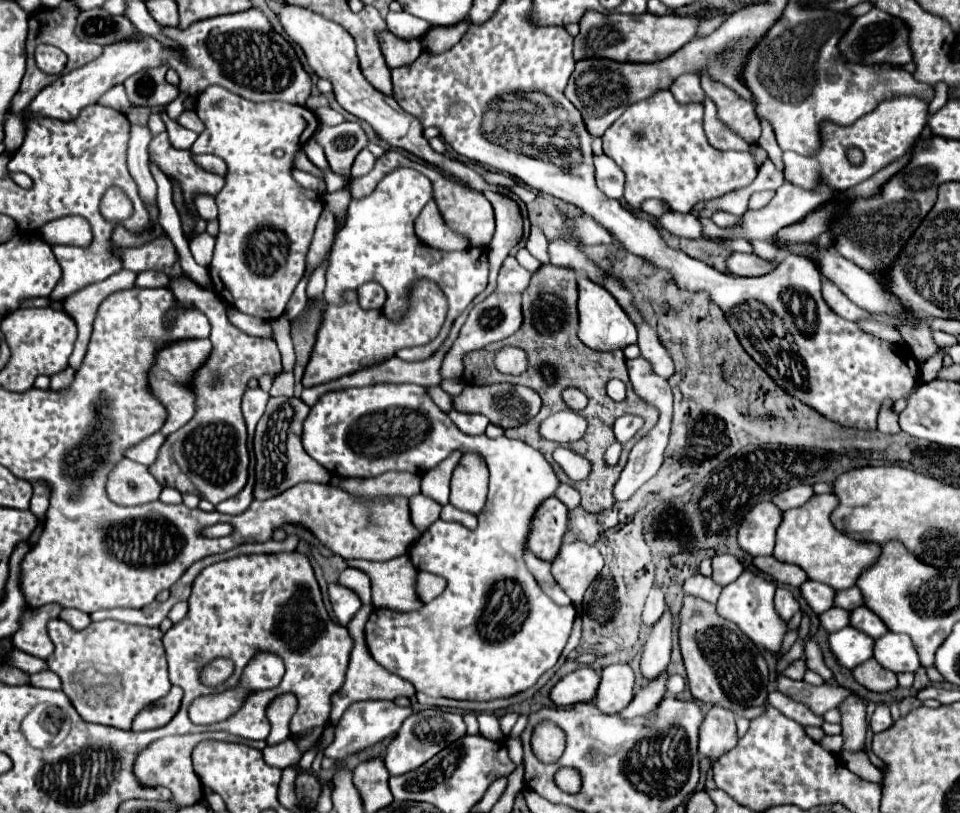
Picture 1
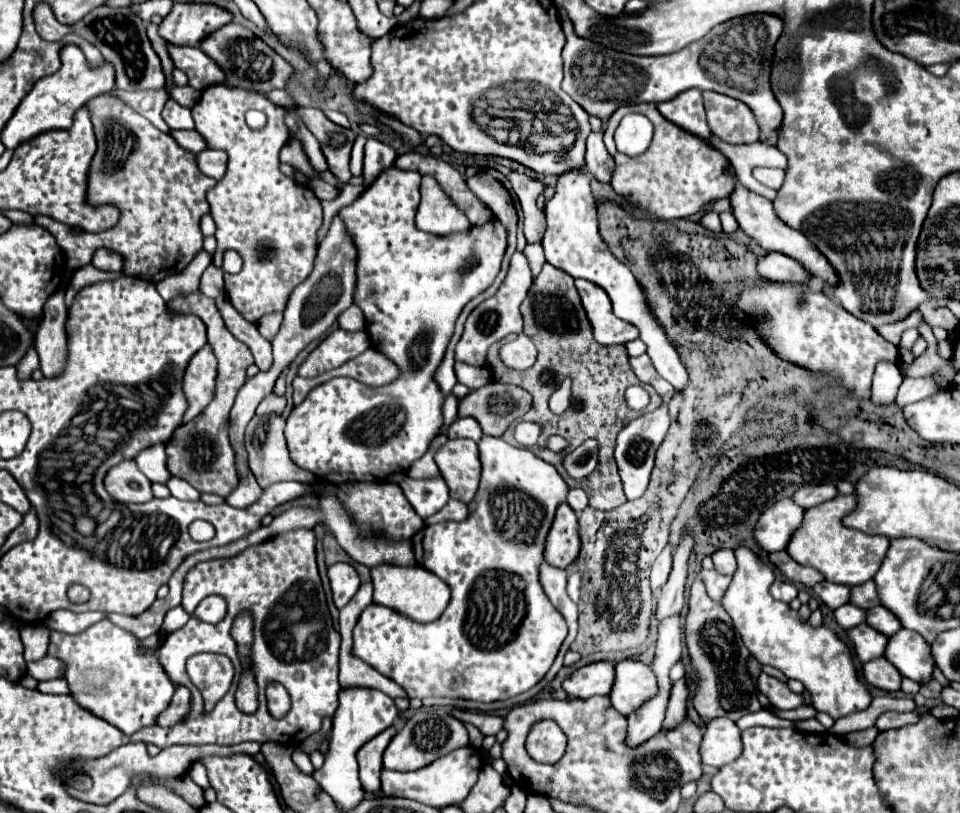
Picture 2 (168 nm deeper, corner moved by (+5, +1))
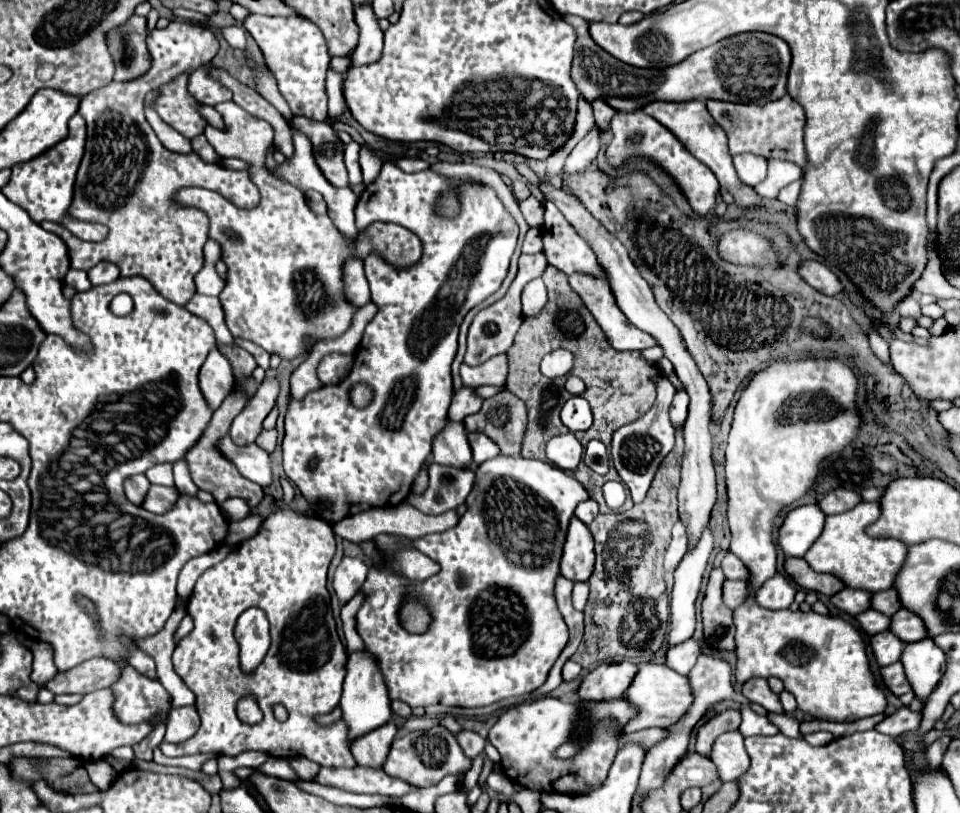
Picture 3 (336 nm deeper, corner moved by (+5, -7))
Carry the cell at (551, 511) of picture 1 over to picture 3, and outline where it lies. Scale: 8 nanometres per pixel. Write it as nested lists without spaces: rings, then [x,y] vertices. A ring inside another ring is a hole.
[[[576,517],[570,521],[560,571],[570,581],[588,581],[594,571],[594,537]]]

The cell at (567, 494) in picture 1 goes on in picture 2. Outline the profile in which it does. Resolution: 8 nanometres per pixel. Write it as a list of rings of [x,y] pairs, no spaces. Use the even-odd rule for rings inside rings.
[[[570,489],[568,497],[566,497],[566,503],[574,509],[576,515],[580,515],[582,509],[588,505],[588,499],[586,499],[586,493],[582,489]]]

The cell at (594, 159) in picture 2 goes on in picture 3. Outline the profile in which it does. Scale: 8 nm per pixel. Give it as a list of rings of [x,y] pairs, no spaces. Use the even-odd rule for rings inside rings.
[[[594,99],[594,103],[592,103],[592,107],[594,107],[594,117],[596,117],[596,123],[598,123],[598,127],[602,129],[602,143],[606,145],[608,143],[608,133],[606,133],[606,129],[608,129],[608,125],[610,125],[610,119],[618,113],[614,107],[610,107],[606,101],[602,101],[602,99]]]

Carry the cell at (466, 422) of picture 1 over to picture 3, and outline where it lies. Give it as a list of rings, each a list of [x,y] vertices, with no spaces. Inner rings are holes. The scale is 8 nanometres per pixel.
[[[470,433],[468,439],[470,439],[470,447],[472,447],[472,459],[476,465],[482,465],[484,461],[500,455],[500,447],[484,433]]]

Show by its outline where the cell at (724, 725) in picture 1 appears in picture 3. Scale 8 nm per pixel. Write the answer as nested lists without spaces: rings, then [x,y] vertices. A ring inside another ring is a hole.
[[[730,731],[718,737],[712,749],[712,761],[718,767],[722,781],[736,781],[750,767],[750,757],[744,749],[744,737],[740,731]]]

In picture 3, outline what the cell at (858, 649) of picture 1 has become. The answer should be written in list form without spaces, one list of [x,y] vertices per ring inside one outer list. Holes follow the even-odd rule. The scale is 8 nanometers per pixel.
[[[892,631],[886,633],[878,633],[872,637],[872,649],[874,649],[874,657],[878,661],[880,667],[892,665],[896,661],[900,661],[902,651],[904,651],[904,641],[898,639]]]

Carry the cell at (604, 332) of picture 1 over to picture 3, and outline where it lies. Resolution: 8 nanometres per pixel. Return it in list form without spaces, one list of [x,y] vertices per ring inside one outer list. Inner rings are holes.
[[[574,273],[574,275],[570,275],[570,287],[582,297],[586,309],[594,315],[594,319],[598,321],[598,325],[602,327],[602,331],[606,333],[606,337],[614,349],[618,349],[618,351],[642,351],[642,349],[656,345],[656,339],[652,335],[630,325],[626,315],[618,309],[616,299],[610,291],[610,285],[606,283],[604,277],[596,277],[596,275],[588,275],[588,273]]]

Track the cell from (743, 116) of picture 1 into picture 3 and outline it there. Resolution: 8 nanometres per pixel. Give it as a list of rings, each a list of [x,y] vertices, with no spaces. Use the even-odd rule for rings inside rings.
[[[788,93],[764,105],[728,103],[728,101],[714,101],[714,99],[710,99],[706,105],[714,121],[726,131],[728,147],[732,155],[756,153],[766,159],[792,161],[804,171],[806,167],[806,147],[804,147],[806,113],[804,113],[804,107],[798,101],[794,101]]]

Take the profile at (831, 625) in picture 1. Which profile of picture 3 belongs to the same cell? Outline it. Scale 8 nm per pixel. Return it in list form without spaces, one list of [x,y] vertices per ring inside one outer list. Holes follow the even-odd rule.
[[[868,609],[866,613],[860,613],[858,617],[858,623],[860,623],[860,629],[868,635],[876,635],[876,633],[882,633],[886,629],[890,629],[890,617],[880,613],[880,611],[874,611],[874,609]]]

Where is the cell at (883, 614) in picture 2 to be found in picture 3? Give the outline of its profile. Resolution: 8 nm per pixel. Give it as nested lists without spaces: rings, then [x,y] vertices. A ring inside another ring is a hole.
[[[900,609],[894,615],[894,625],[890,627],[890,631],[898,633],[898,637],[902,637],[902,641],[906,641],[906,643],[922,641],[922,639],[928,637],[924,621],[916,613],[912,613],[908,609]]]

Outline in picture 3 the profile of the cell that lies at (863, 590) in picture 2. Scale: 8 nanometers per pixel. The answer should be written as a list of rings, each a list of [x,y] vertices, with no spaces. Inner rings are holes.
[[[896,589],[874,593],[874,609],[878,609],[880,613],[886,613],[886,615],[894,615],[896,611],[900,611],[902,603],[900,603]]]

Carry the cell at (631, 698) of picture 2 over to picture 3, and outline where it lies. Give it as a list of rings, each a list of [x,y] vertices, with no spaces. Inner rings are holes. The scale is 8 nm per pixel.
[[[644,663],[640,667],[626,697],[630,697],[630,701],[638,707],[638,717],[626,725],[626,729],[624,729],[626,733],[628,731],[634,733],[640,729],[648,729],[648,727],[670,727],[688,713],[688,709],[694,701],[694,693],[692,693],[688,677],[672,671],[666,665],[656,665],[656,663]]]

